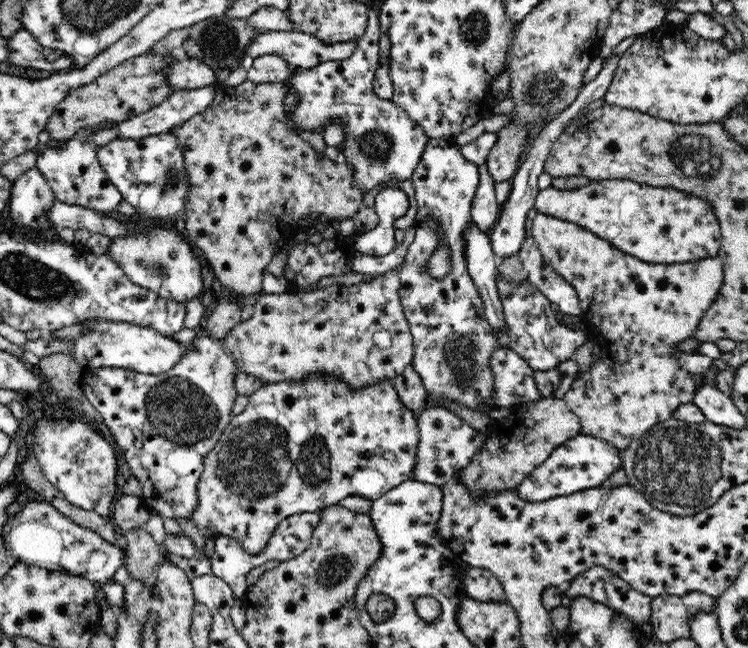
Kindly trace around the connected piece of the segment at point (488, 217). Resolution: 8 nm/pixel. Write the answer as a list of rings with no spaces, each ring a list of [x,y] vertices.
[[[487,163],[478,165],[478,188],[472,201],[472,220],[482,232],[488,233],[498,216],[500,216],[501,205],[495,195],[495,182],[487,169]]]

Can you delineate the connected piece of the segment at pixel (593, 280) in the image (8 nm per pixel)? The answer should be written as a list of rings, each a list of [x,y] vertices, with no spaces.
[[[538,213],[534,217],[531,231],[533,239],[540,249],[540,252],[544,255],[544,258],[561,277],[564,277],[568,281],[568,284],[571,284],[576,289],[580,299],[580,317],[584,323],[584,331],[586,330],[588,335],[590,333],[590,339],[599,342],[600,346],[600,356],[592,362],[590,372],[582,374],[575,382],[572,382],[569,388],[565,389],[562,399],[567,404],[567,407],[578,417],[582,433],[590,437],[606,440],[616,449],[624,450],[632,443],[632,440],[640,438],[653,424],[670,420],[672,414],[676,412],[676,409],[680,405],[692,403],[692,398],[694,398],[695,390],[698,386],[696,382],[694,382],[694,378],[692,378],[693,375],[679,364],[678,357],[674,357],[674,354],[679,352],[677,349],[678,344],[691,337],[694,338],[696,330],[699,328],[699,323],[703,320],[704,314],[707,312],[708,308],[712,306],[714,300],[716,300],[723,284],[722,261],[716,256],[682,264],[650,264],[635,256],[630,256],[622,252],[619,248],[616,248],[607,240],[602,240],[588,229],[582,228],[567,220],[560,220],[554,216],[548,216],[542,213]]]

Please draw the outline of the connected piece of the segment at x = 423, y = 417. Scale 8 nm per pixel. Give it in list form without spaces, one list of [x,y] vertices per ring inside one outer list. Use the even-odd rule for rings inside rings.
[[[428,405],[418,414],[417,425],[419,448],[410,480],[430,483],[441,489],[446,483],[456,481],[458,472],[483,448],[483,434],[444,407]]]

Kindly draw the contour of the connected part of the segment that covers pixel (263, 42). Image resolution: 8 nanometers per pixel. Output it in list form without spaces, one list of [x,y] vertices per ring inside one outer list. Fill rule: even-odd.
[[[260,31],[248,44],[246,56],[256,58],[268,53],[284,57],[292,67],[312,68],[327,60],[346,60],[352,56],[356,41],[322,43],[314,34],[298,32]]]

